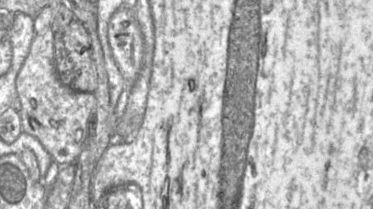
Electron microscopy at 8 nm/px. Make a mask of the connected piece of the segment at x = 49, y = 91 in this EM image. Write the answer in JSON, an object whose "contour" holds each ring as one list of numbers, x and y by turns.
{"contour":[[51,27,35,35,18,74,16,88,22,103,20,115,23,131,36,137,59,165,68,165,77,161,86,143,90,118,96,107,96,97,94,92,75,91,59,80,55,67,54,36,55,32]]}

